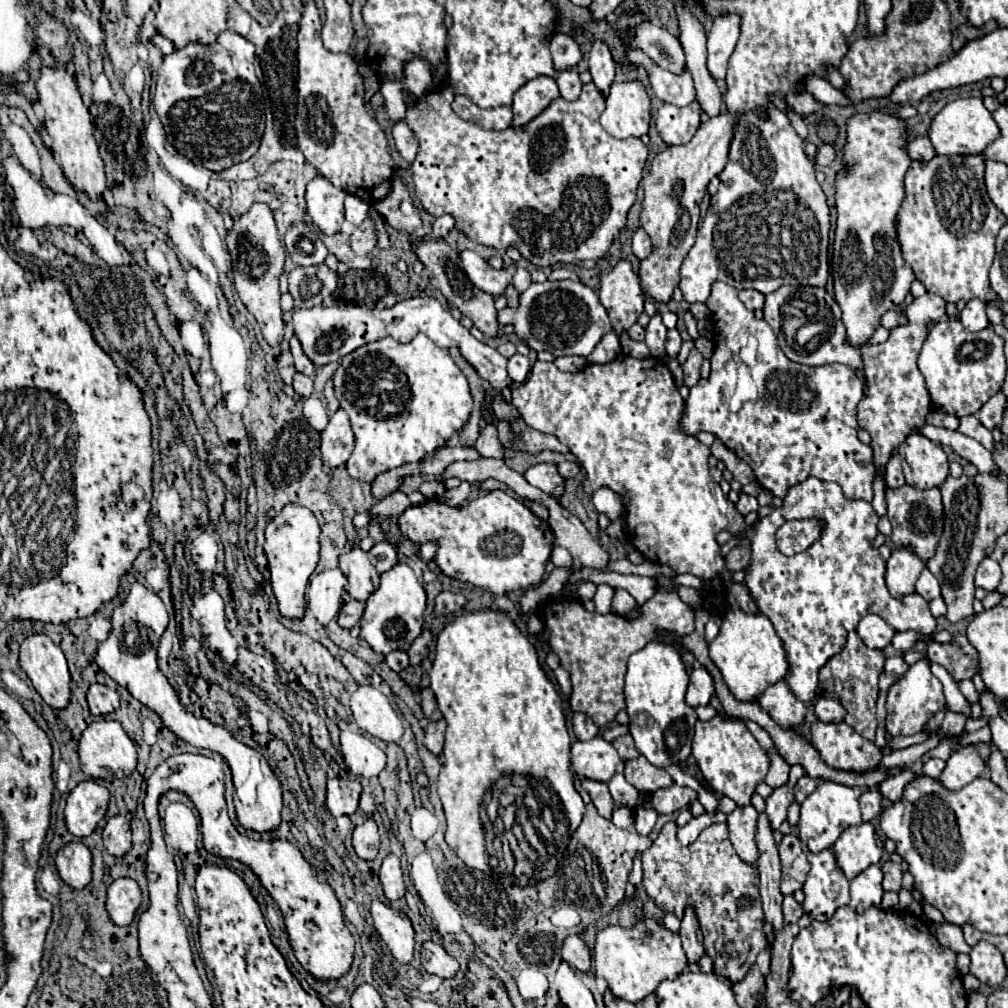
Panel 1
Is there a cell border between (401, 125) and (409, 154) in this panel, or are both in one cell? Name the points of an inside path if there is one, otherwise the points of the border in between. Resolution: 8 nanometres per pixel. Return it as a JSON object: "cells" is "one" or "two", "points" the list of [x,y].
{"cells":"one","points":[[401,140]]}

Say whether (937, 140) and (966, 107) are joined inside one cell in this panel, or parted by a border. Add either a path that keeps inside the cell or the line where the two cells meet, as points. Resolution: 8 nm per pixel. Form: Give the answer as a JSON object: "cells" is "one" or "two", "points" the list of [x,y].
{"cells":"one","points":[[952,132]]}

